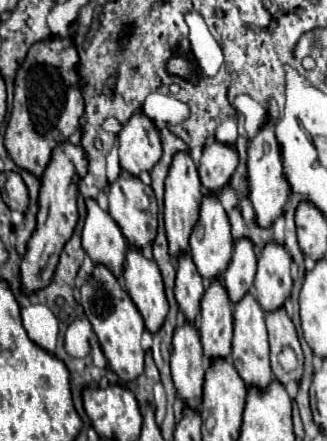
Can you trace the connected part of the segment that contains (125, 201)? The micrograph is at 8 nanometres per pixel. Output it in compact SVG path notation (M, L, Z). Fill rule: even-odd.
M122 173L114 183L108 185L108 201L110 201L108 213L112 215L112 219L120 227L126 243L132 249L144 249L146 245L154 243L156 229L158 229L158 221L156 221L158 205L156 205L156 197L148 185L144 185L138 177Z

